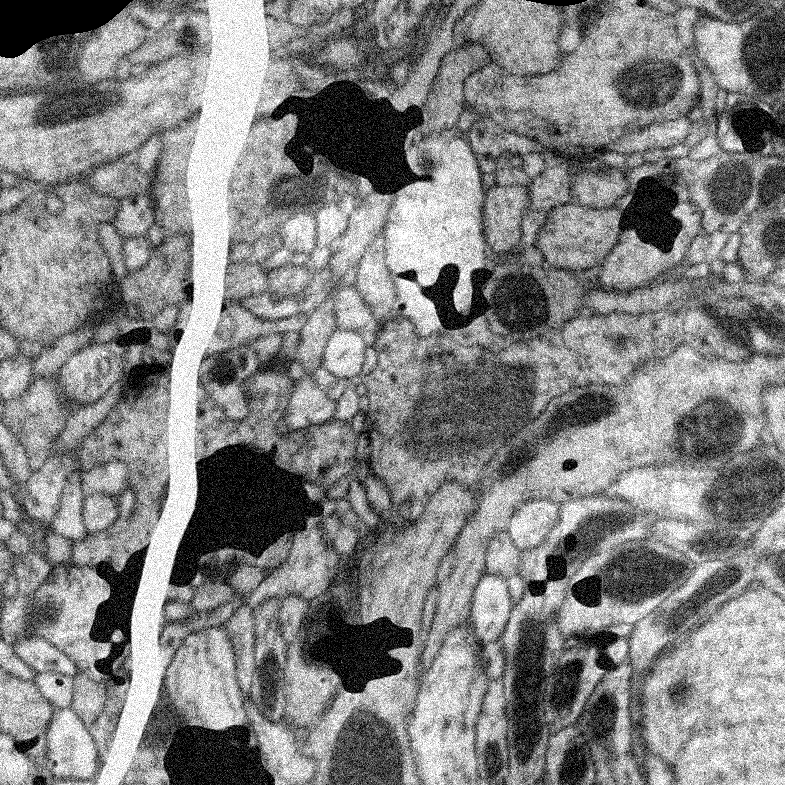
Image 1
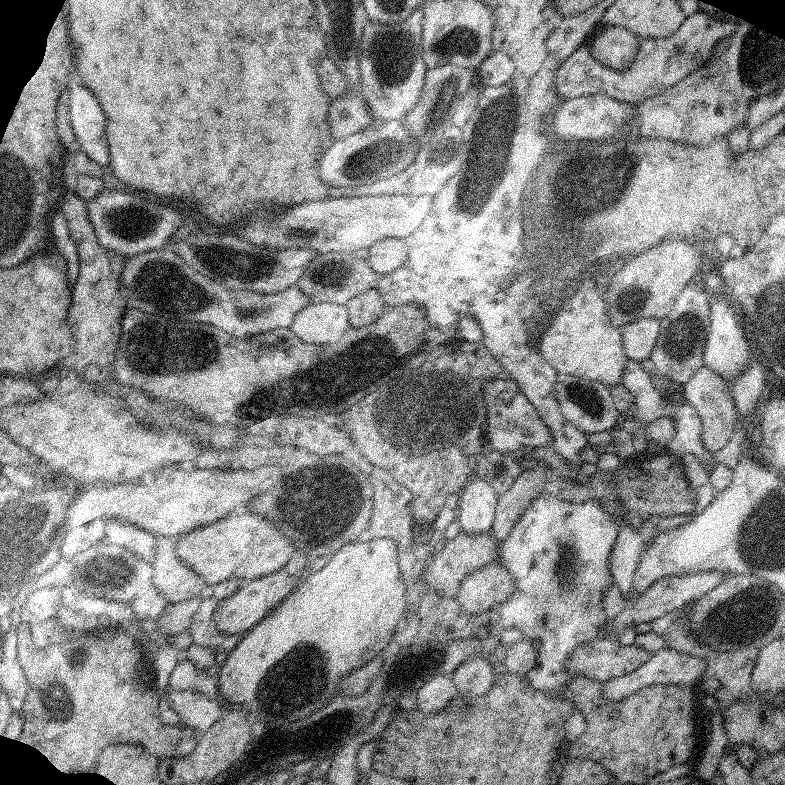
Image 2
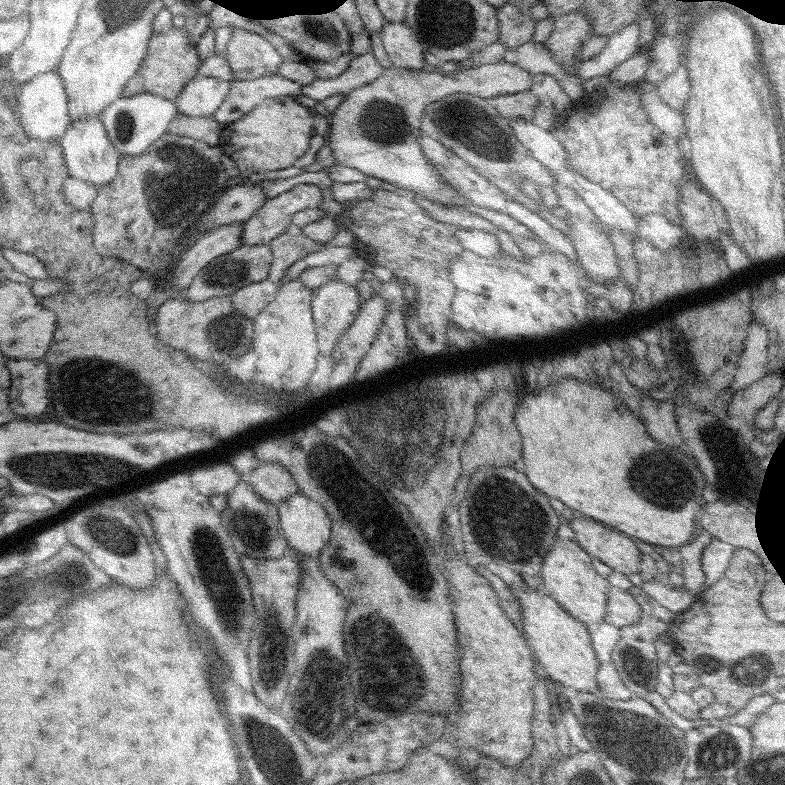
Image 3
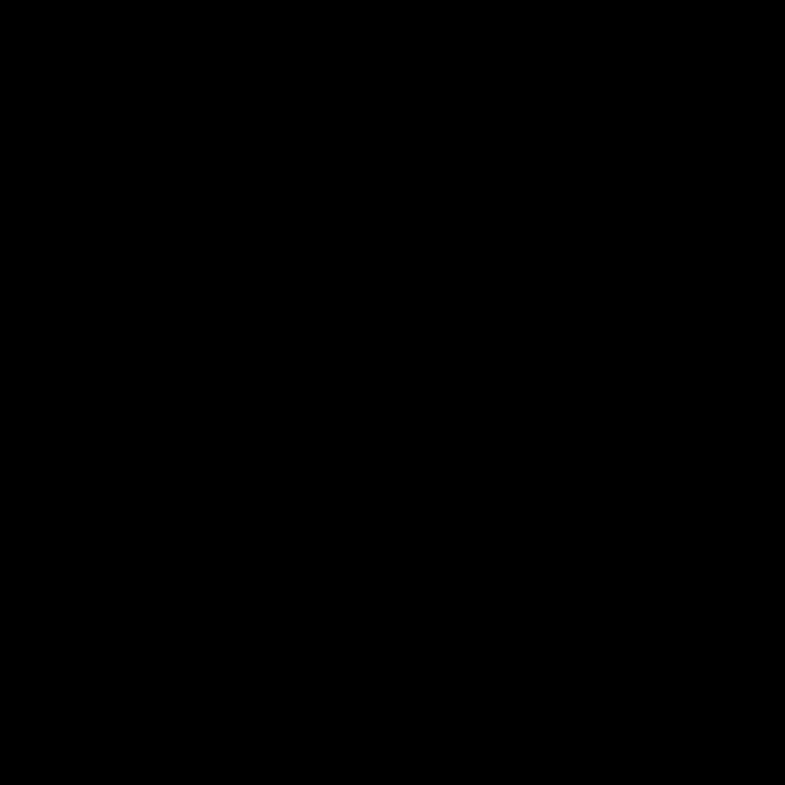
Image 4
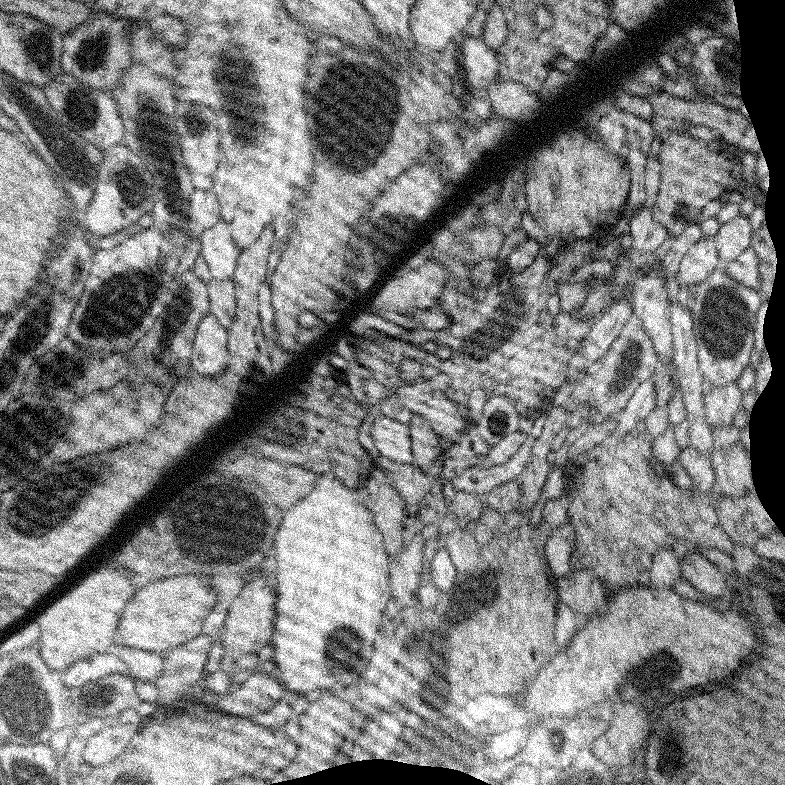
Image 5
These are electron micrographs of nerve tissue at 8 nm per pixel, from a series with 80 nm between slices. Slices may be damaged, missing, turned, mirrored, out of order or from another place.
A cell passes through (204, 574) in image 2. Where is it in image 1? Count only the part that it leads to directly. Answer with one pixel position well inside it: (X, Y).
(576, 236)

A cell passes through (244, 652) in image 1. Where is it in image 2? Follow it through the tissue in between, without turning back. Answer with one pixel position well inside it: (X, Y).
(708, 394)

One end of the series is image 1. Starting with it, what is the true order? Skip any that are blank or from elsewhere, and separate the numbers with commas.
1, 5, 3, 2

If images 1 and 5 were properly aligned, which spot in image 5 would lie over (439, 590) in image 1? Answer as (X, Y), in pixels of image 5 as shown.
(267, 263)

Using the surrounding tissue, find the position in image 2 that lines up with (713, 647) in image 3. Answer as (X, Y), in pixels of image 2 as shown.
(96, 669)

